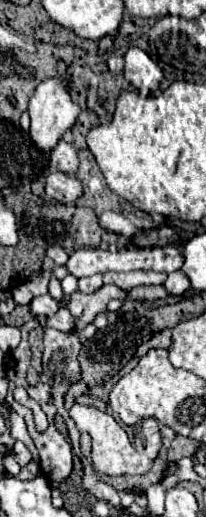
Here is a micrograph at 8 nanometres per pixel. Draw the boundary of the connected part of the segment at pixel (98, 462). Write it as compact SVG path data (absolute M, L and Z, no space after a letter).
M75 403L69 409L69 415L77 423L79 431L91 435L91 439L93 439L93 453L91 453L93 463L105 475L141 475L141 473L147 473L151 469L153 459L157 457L157 453L161 449L159 423L155 419L143 419L139 425L141 427L139 441L133 441L131 433L123 425L119 425L109 413L103 413L95 407Z

